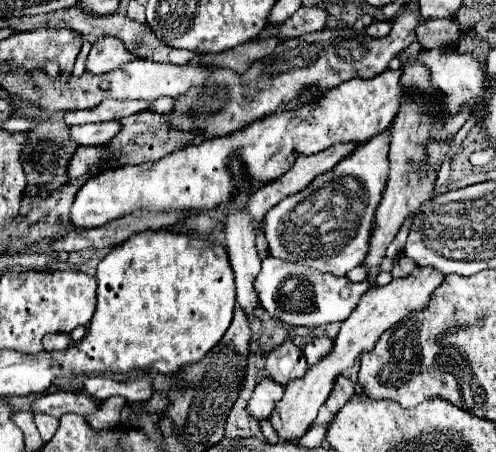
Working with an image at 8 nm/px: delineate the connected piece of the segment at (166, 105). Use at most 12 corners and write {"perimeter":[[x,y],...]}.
{"perimeter":[[159,98],[149,110],[171,114],[175,98]]}

